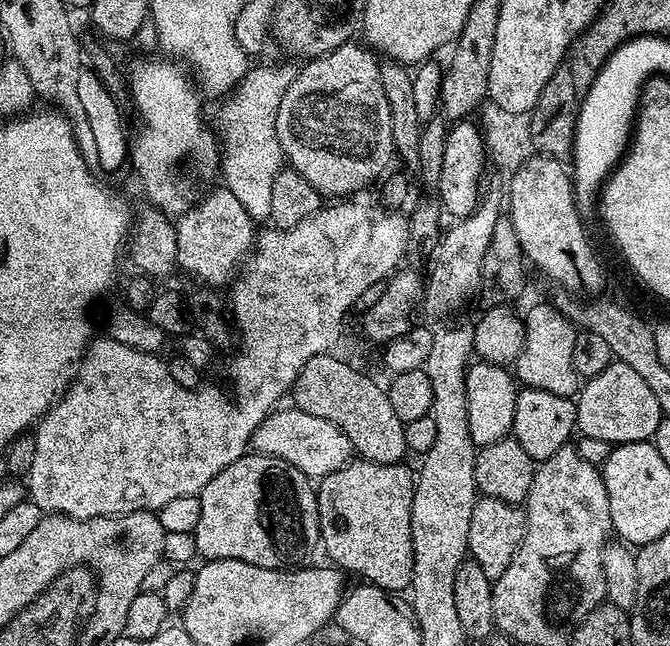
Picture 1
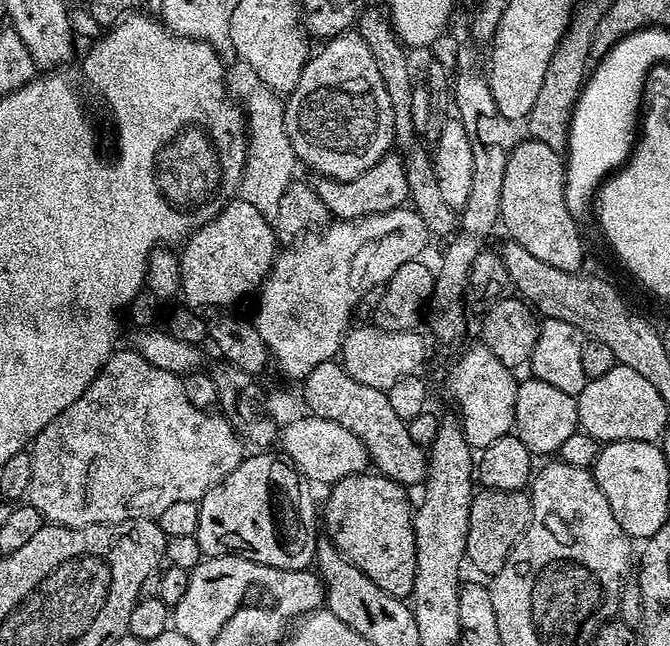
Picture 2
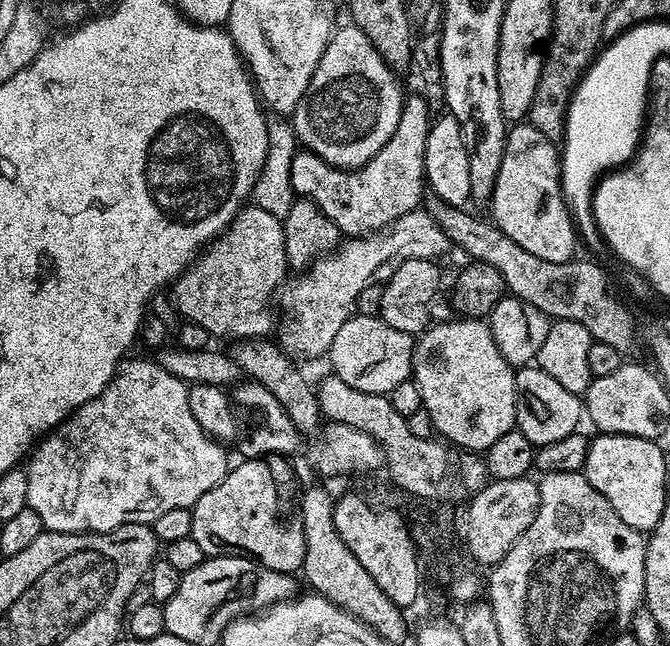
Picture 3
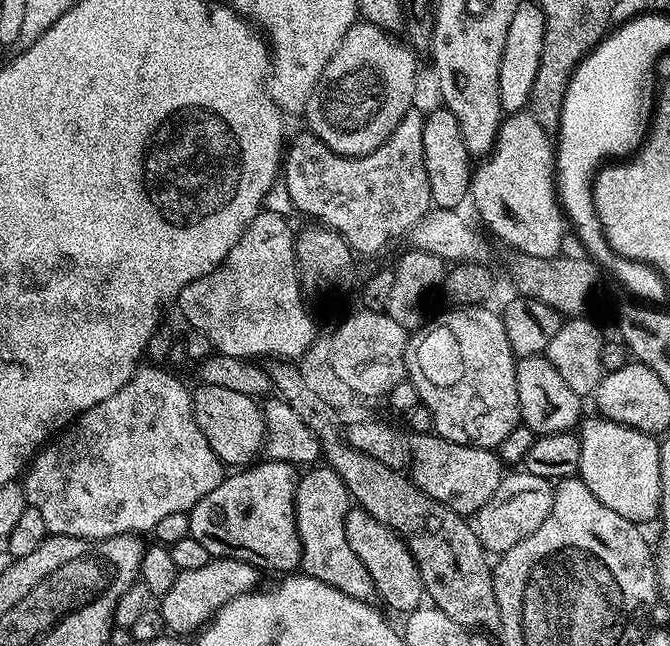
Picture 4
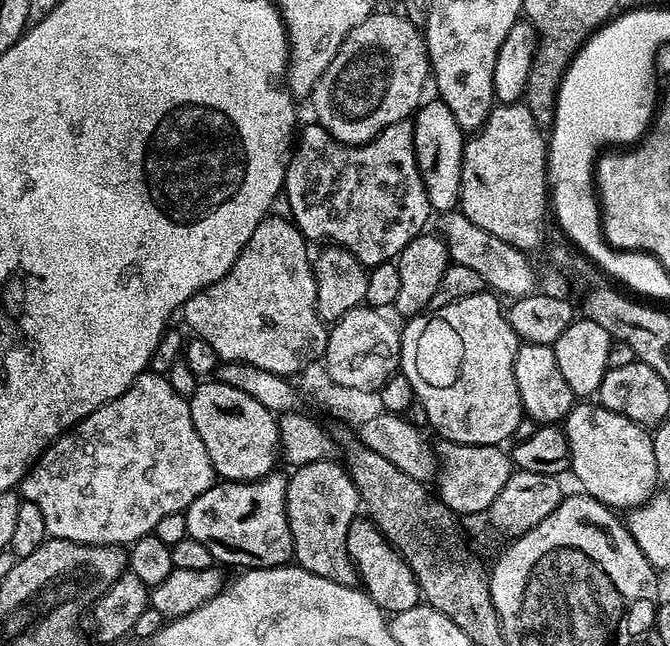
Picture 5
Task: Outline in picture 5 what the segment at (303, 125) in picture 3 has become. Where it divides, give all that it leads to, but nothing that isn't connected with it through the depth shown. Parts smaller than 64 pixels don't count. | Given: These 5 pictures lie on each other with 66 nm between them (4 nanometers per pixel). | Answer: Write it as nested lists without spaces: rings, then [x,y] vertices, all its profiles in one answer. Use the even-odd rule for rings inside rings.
[[[373,11],[366,22],[350,30],[338,54],[334,54],[334,62],[330,62],[330,66],[326,66],[326,74],[318,78],[310,97],[312,108],[316,111],[315,123],[321,124],[343,144],[365,144],[386,130],[386,126],[409,119],[425,99],[424,87],[430,84],[428,47],[424,45],[423,31],[403,14],[395,16],[392,12],[380,11]]]

